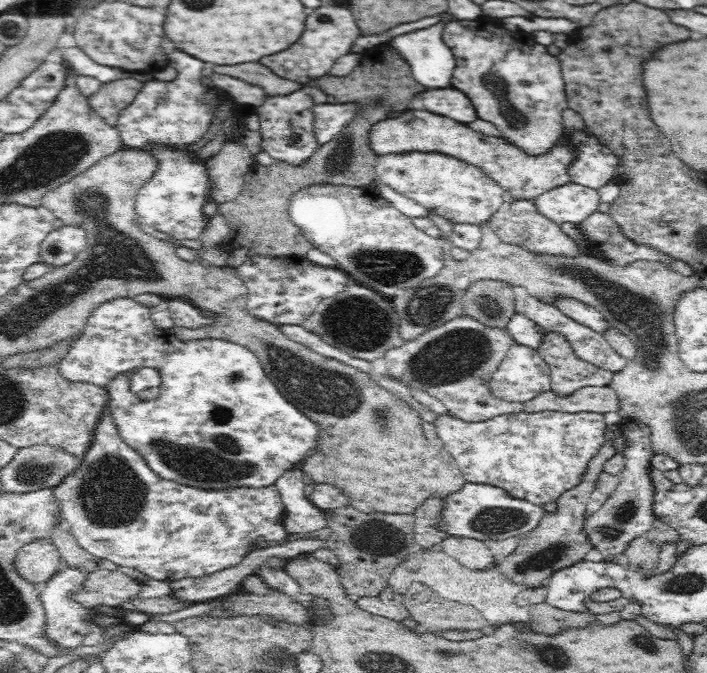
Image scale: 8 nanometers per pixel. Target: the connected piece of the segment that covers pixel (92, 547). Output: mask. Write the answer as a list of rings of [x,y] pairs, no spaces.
[[[105,413],[96,425],[92,444],[82,457],[79,467],[51,489],[51,494],[58,504],[58,516],[64,520],[80,548],[97,559],[110,560],[117,567],[133,568],[159,581],[199,578],[237,564],[250,552],[250,546],[258,536],[272,534],[272,540],[284,540],[289,535],[278,521],[285,512],[285,506],[275,485],[259,491],[234,488],[231,491],[210,492],[160,480],[157,475],[148,472],[142,459],[120,440]]]

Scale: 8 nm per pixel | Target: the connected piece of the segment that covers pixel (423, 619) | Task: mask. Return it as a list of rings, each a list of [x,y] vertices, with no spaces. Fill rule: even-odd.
[[[419,582],[409,587],[402,604],[421,629],[433,634],[444,630],[484,630],[490,626],[476,608],[432,595]]]

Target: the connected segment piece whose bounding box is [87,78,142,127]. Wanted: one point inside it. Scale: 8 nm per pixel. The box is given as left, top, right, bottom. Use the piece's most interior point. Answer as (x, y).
(109, 102)

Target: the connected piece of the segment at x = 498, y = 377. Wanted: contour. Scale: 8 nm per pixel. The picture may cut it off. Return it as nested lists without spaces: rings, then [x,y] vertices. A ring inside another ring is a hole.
[[[520,344],[508,347],[504,361],[494,372],[492,391],[508,402],[526,402],[551,389],[549,365],[539,352]]]

